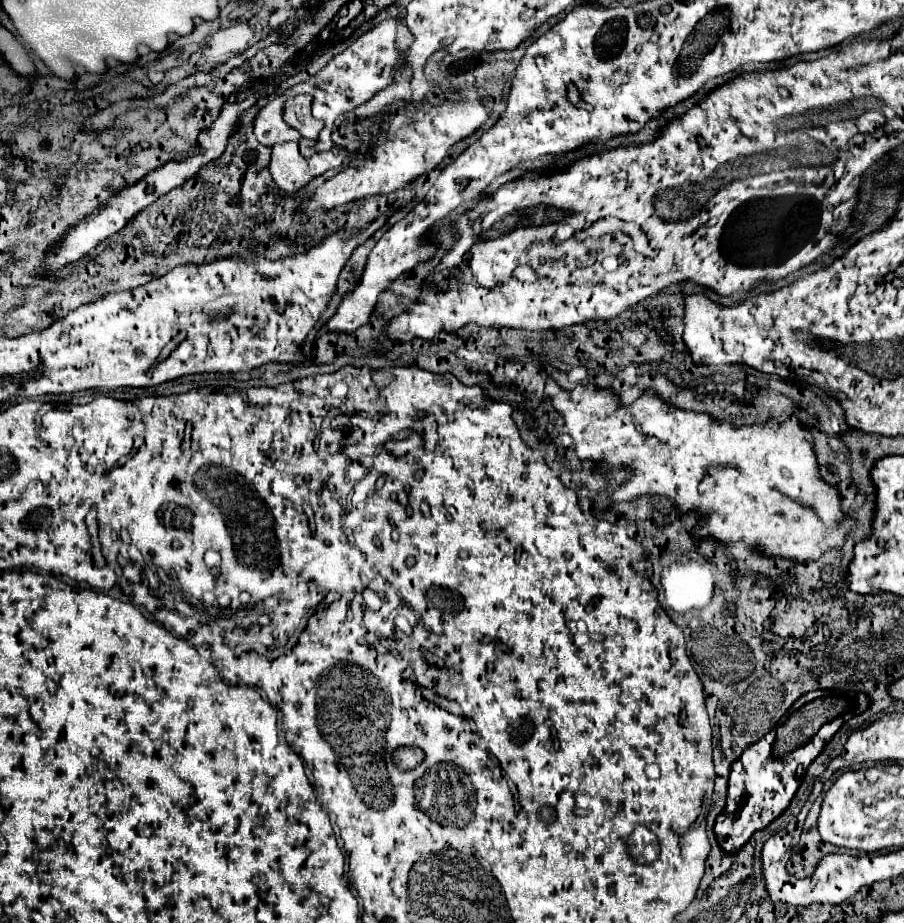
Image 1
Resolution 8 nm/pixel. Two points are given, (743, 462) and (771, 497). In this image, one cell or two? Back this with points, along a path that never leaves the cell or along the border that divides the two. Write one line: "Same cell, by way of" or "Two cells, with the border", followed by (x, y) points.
Same cell, by way of (758, 483)

